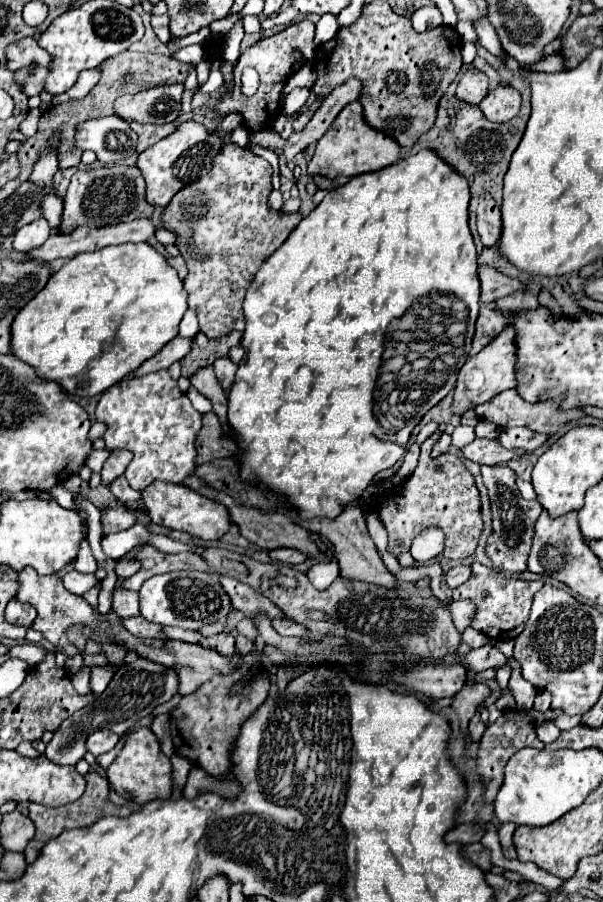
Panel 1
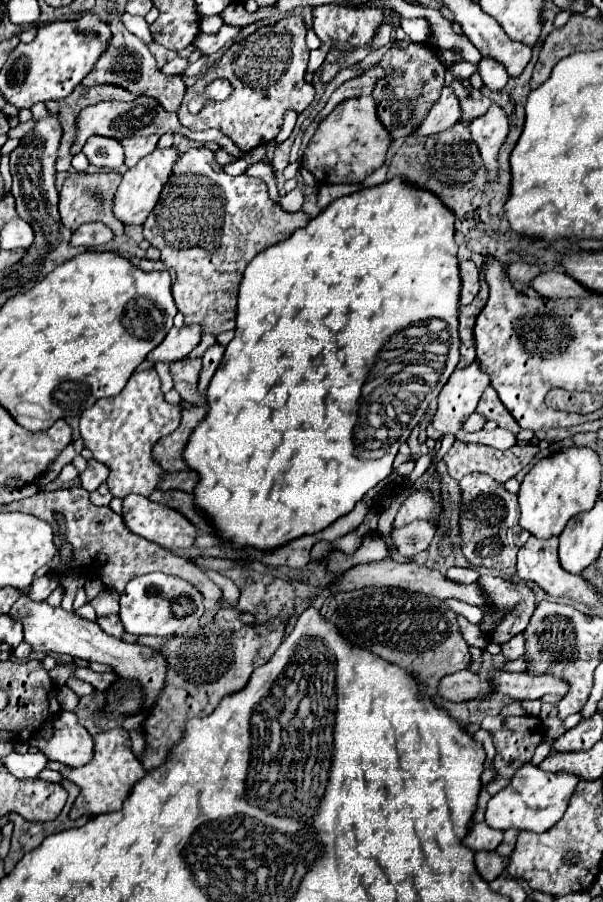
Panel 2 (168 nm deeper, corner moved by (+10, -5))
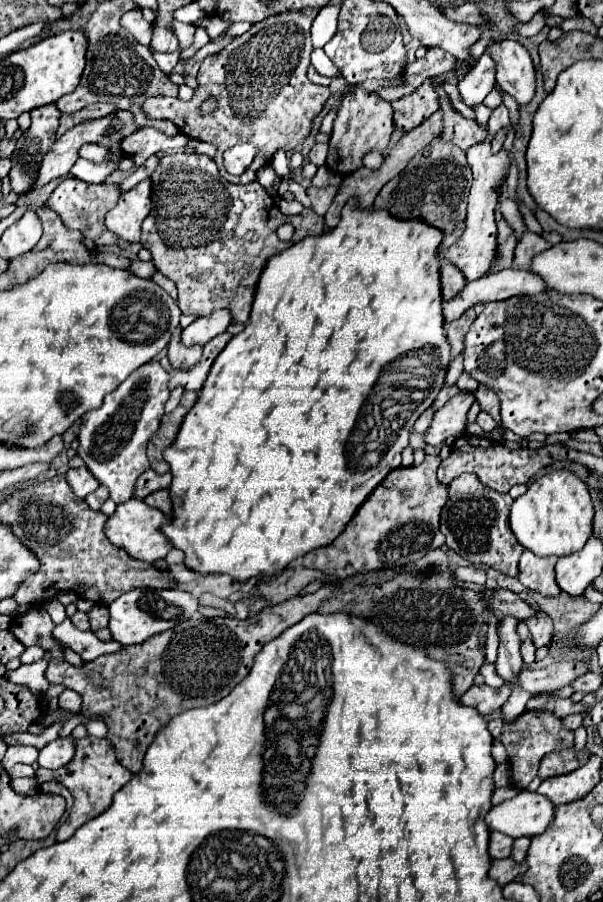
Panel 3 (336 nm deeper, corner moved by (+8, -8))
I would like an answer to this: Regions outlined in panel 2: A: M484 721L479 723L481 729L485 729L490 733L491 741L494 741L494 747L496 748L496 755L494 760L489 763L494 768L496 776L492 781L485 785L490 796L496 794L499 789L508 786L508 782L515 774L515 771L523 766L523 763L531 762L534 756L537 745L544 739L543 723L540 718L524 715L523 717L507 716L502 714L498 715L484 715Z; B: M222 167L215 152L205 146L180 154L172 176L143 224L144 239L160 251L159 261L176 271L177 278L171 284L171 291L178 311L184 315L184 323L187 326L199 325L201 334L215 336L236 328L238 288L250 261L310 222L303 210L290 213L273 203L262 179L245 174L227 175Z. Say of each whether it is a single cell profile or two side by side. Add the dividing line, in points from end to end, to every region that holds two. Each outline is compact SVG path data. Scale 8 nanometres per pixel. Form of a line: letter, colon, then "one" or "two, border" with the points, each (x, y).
A: one
B: one

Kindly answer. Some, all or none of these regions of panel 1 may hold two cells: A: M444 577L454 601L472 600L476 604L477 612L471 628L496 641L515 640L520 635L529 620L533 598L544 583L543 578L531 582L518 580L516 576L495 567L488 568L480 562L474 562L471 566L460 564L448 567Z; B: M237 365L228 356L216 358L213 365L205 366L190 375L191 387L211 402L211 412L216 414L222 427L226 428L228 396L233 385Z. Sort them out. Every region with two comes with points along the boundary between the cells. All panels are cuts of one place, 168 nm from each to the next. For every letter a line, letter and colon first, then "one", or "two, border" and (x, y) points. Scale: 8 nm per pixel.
A: two, border (471, 566), (469, 577), (451, 589)
B: two, border (213, 365), (217, 382), (226, 393)

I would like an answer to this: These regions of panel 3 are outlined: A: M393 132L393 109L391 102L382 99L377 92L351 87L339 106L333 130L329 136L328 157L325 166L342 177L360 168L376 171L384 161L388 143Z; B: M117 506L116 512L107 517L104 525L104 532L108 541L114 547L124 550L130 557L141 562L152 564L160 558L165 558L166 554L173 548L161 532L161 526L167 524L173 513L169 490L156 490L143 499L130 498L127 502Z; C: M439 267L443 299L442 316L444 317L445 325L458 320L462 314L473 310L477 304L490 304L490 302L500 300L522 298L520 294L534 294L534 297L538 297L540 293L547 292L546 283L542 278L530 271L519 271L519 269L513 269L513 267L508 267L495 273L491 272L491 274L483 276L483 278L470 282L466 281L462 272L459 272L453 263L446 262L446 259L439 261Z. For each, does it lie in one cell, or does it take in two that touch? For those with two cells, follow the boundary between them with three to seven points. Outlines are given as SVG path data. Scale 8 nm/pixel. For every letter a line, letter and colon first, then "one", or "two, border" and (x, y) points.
A: two, border (383, 154), (377, 150), (371, 150), (362, 159), (363, 166)
B: two, border (143, 499), (148, 505), (159, 509), (168, 517)
C: two, border (467, 282), (448, 301), (443, 302)

